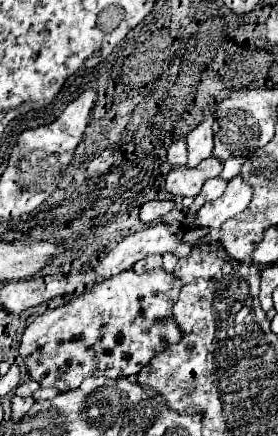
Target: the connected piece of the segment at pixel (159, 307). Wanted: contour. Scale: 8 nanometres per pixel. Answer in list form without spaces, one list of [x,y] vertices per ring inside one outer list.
[[[129,269],[105,279],[103,283],[97,283],[91,293],[83,293],[63,307],[47,309],[45,313],[37,315],[37,319],[23,331],[19,345],[21,359],[31,379],[47,389],[55,387],[59,391],[71,391],[77,389],[81,381],[89,375],[105,375],[113,379],[137,375],[137,371],[141,371],[141,367],[149,363],[149,359],[157,351],[163,351],[169,343],[181,339],[181,331],[177,331],[171,313],[179,289],[181,285],[177,283],[177,277],[173,277],[165,269],[157,269],[143,275],[137,275]]]

